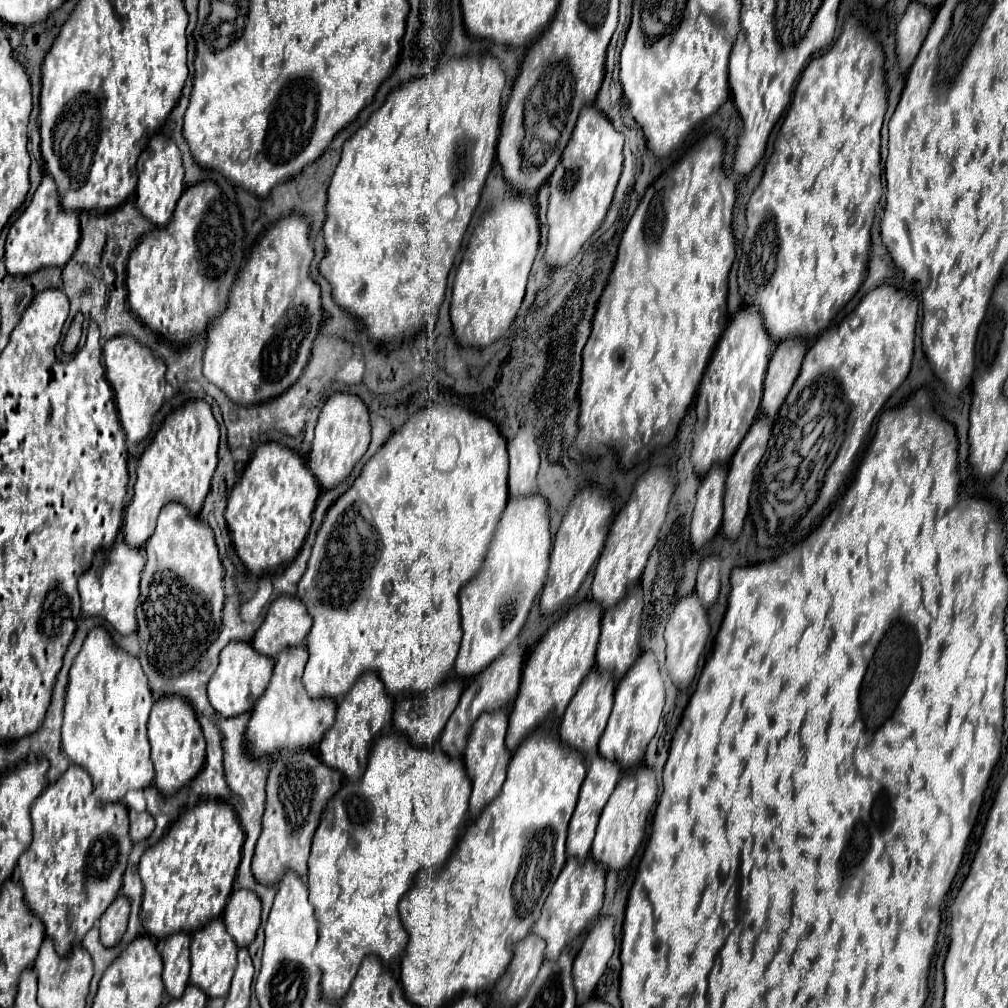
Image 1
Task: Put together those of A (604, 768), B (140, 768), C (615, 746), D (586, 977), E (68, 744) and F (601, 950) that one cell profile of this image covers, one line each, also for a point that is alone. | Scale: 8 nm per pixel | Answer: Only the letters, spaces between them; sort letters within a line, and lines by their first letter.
A
B E
C
D F

